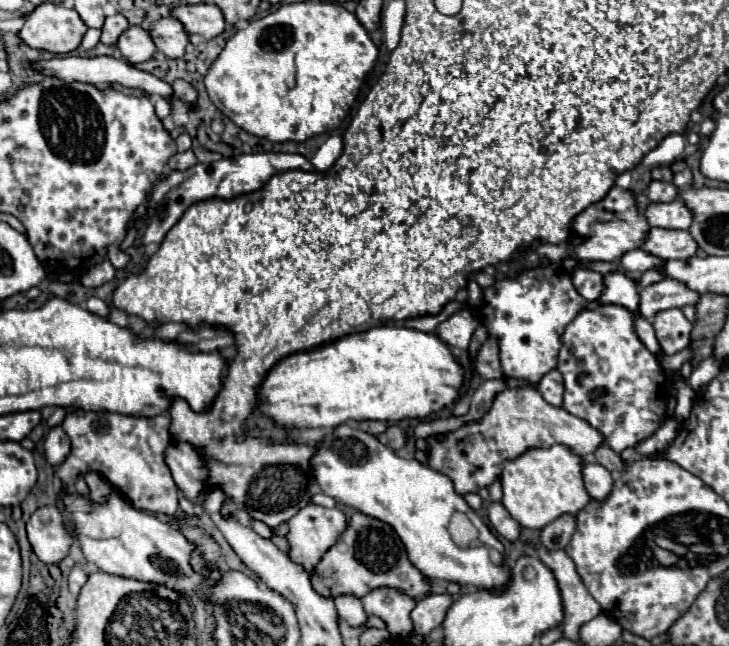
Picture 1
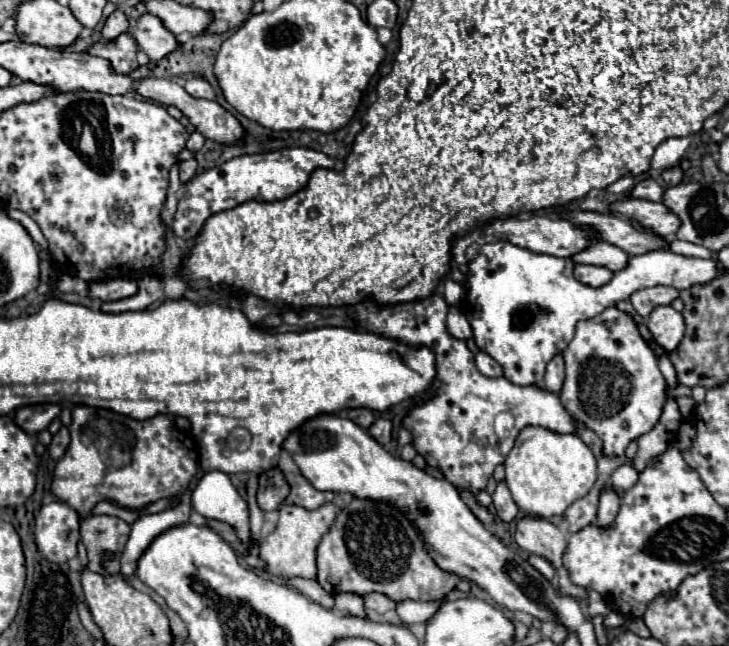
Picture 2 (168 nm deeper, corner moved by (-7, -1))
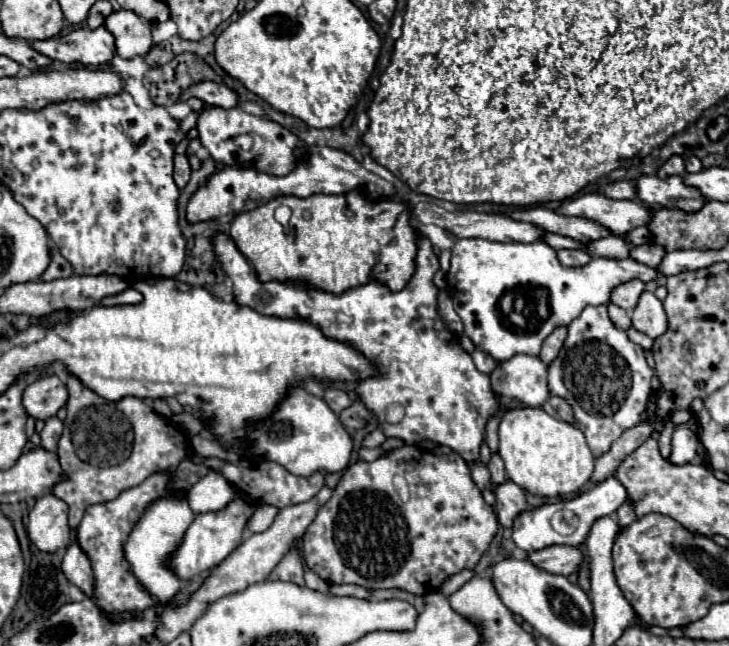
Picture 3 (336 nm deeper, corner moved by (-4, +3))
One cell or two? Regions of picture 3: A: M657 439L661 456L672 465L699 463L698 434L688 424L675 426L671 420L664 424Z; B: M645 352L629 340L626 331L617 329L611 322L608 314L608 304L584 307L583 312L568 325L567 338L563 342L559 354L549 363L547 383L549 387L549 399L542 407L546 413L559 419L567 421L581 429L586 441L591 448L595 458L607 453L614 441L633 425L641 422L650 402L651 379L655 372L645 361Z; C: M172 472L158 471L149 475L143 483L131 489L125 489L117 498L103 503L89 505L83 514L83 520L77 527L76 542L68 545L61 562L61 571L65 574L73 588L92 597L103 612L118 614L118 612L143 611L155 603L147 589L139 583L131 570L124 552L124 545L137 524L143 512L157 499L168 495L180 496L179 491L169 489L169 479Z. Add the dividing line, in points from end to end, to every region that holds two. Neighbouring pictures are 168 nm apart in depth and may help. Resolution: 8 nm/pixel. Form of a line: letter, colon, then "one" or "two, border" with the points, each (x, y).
A: two, border (676, 426), (671, 433), (668, 458)
B: two, border (550, 394), (554, 393), (560, 396), (570, 406), (574, 423)
C: two, border (77, 541), (85, 553), (92, 570), (92, 596)

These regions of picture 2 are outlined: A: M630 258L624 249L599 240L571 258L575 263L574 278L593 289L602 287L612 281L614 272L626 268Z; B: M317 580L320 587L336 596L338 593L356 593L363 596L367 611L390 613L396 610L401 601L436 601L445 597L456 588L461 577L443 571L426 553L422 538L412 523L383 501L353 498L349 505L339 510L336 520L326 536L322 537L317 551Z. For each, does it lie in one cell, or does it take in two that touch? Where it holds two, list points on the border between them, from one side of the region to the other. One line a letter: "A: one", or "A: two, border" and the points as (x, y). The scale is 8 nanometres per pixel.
A: two, border (575, 264), (598, 264), (609, 268), (613, 272)
B: two, border (363, 596), (368, 592), (382, 592), (397, 603)

